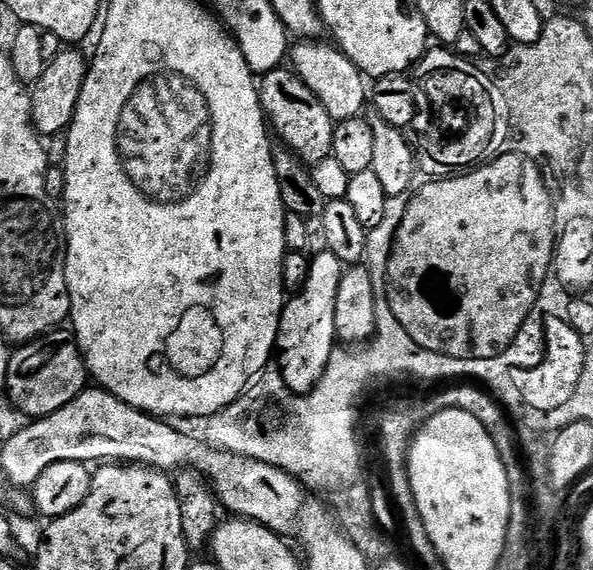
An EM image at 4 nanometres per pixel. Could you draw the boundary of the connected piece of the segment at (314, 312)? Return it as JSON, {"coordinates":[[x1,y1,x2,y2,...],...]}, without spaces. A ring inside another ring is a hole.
{"coordinates":[[322,250,318,257,315,255,311,259,306,285,285,301,282,320,278,324,277,351,280,355,277,357,276,364,282,369,284,382,292,393,307,393,317,386,325,372,325,367,328,366,329,356,336,347,336,294,340,290,343,271,342,260,336,258,336,254,332,254,328,250]]}

